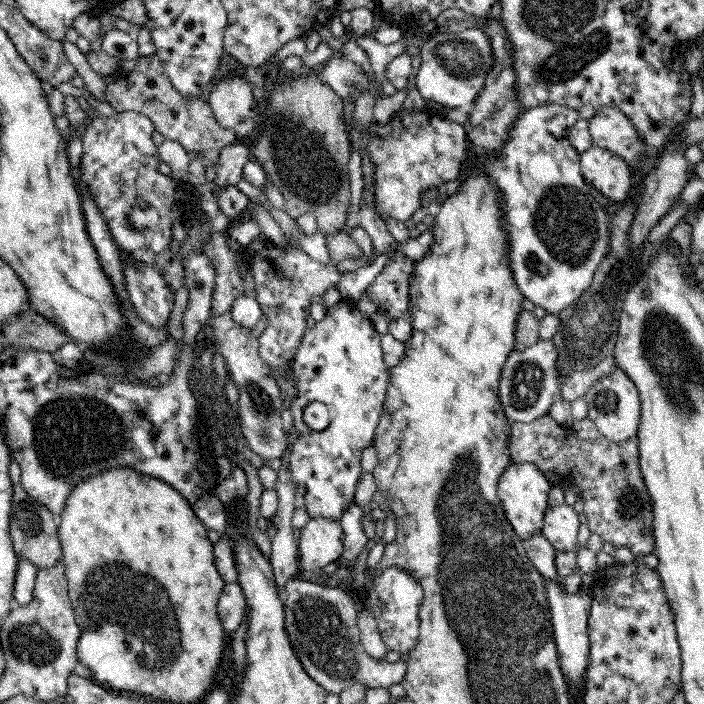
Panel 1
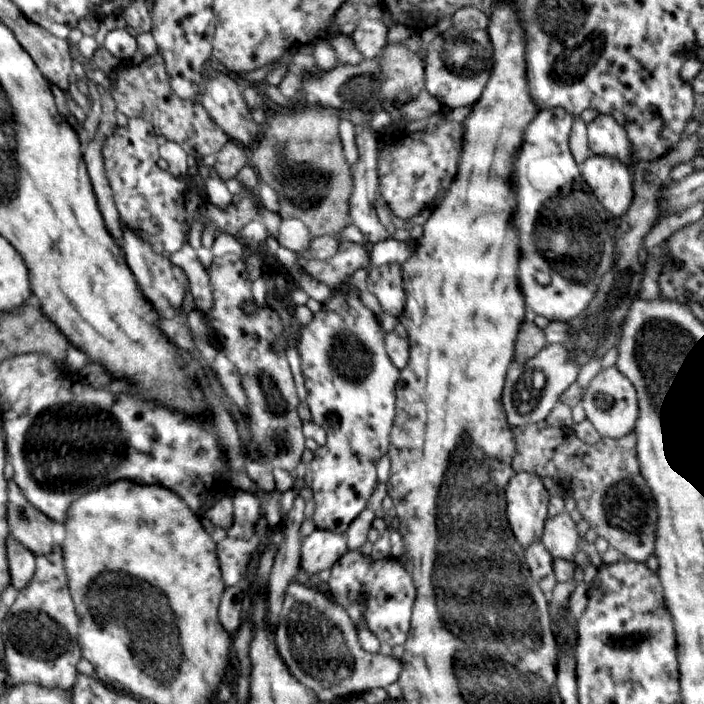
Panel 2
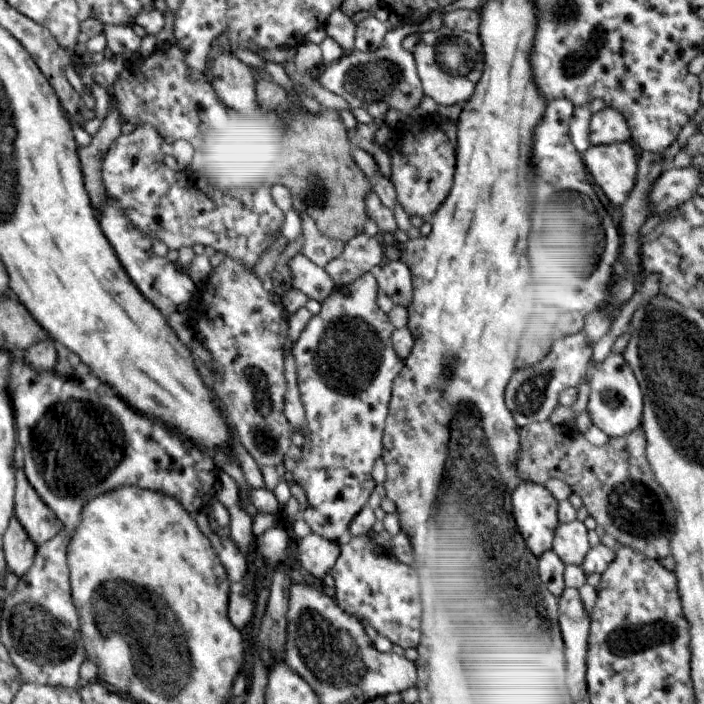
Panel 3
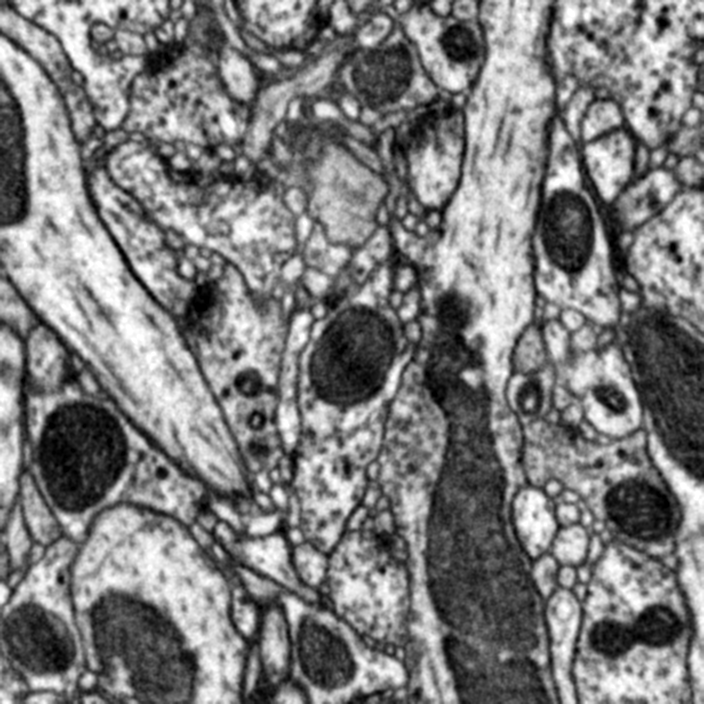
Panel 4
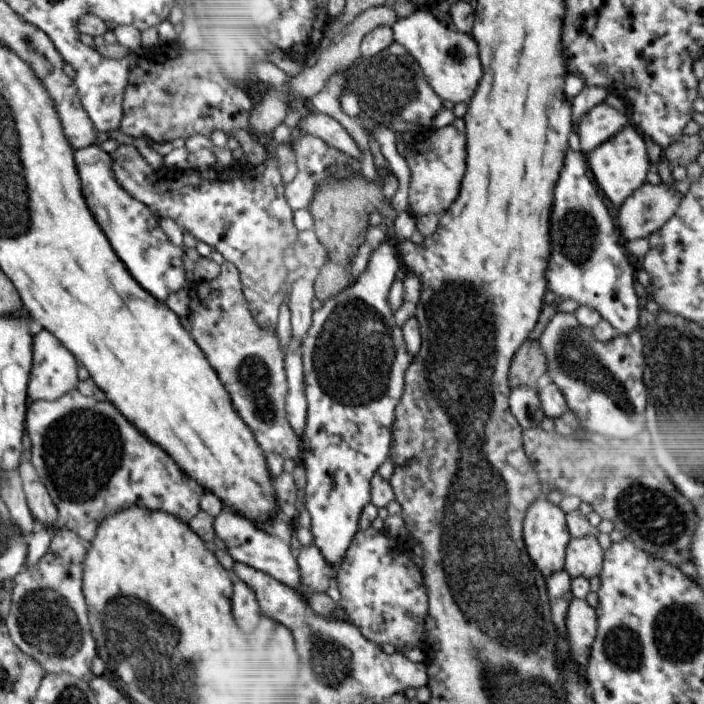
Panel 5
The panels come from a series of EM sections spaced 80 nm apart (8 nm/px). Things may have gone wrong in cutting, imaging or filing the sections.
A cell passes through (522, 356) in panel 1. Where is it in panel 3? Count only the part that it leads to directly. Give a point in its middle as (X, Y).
(533, 393)

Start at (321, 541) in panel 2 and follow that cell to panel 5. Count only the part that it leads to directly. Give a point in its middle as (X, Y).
(315, 574)

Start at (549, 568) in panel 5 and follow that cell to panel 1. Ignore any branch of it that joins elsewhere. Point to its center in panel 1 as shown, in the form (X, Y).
(523, 489)

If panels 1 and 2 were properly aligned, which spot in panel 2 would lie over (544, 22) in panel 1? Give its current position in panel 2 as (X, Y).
(546, 24)

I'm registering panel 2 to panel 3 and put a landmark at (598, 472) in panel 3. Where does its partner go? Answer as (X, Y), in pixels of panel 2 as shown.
(593, 471)

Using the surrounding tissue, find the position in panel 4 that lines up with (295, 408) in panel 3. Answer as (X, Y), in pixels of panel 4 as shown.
(287, 417)

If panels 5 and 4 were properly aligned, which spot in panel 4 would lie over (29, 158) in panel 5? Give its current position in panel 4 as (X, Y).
(33, 156)

